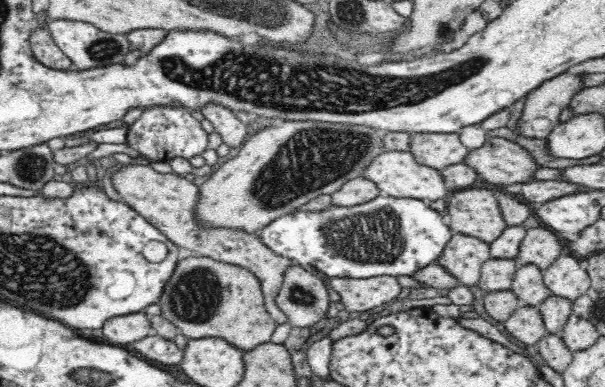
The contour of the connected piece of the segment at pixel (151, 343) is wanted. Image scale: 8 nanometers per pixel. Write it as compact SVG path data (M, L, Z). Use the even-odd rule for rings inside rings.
M158 333L133 341L128 347L132 347L134 351L142 353L148 359L154 359L154 361L166 365L180 364L184 355L184 352L176 346L174 340L164 339Z

